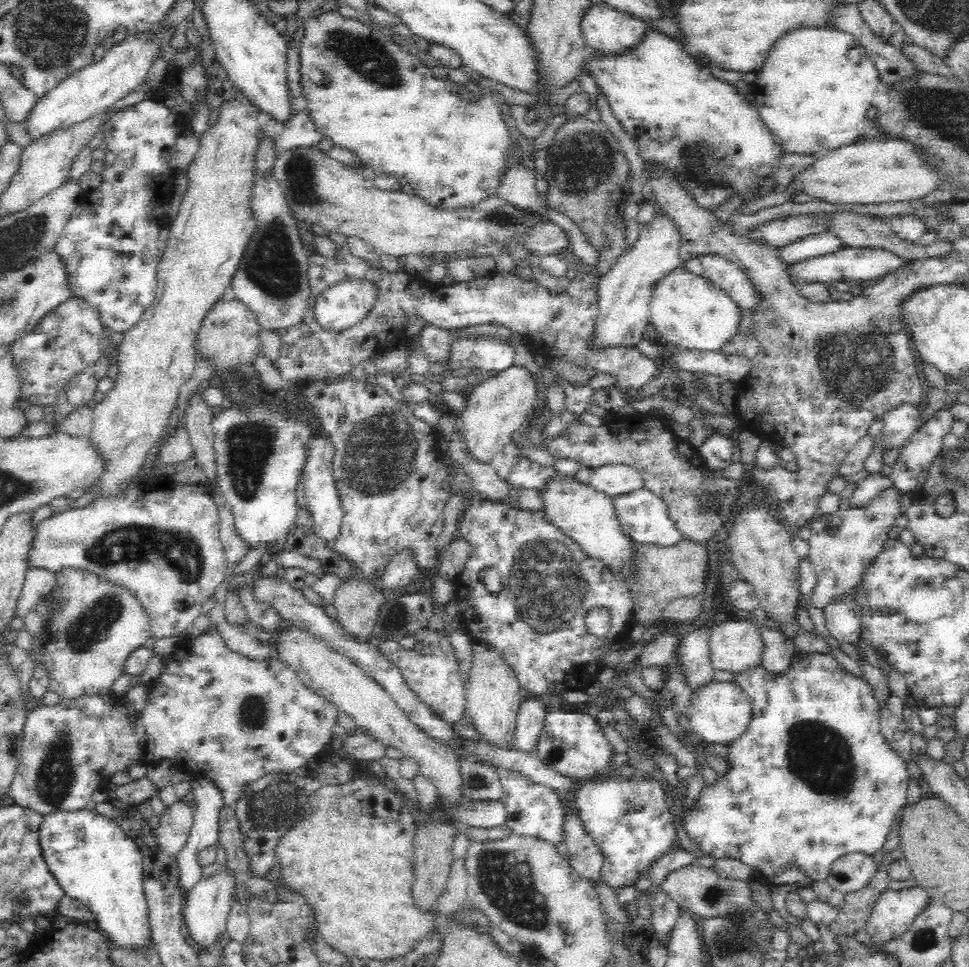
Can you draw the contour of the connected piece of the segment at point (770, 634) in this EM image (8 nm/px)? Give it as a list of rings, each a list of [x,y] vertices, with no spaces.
[[[759,629],[764,639],[761,665],[772,675],[787,673],[793,658],[798,656],[792,639],[788,639],[776,629]]]

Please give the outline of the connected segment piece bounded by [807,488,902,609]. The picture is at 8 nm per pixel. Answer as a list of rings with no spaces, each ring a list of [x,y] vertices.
[[[894,488],[884,490],[868,506],[860,509],[838,509],[832,514],[819,514],[808,525],[812,531],[809,546],[809,560],[814,568],[817,583],[812,591],[809,604],[815,608],[828,606],[836,597],[850,597],[855,600],[866,568],[880,556],[888,542],[888,532],[902,515],[899,500],[902,494]]]

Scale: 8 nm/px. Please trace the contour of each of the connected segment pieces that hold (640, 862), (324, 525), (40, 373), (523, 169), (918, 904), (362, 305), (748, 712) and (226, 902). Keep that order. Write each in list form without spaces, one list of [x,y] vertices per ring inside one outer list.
[[[611,774],[578,784],[571,803],[584,830],[604,855],[603,882],[608,886],[619,888],[632,885],[642,872],[671,852],[677,836],[666,789],[664,782],[650,777],[625,779]]]
[[[316,437],[307,444],[307,463],[304,465],[300,485],[305,493],[308,519],[312,524],[315,537],[319,537],[325,545],[332,544],[338,536],[344,518],[344,510],[333,476],[332,464],[335,446],[327,437]]]
[[[70,298],[42,316],[30,332],[7,346],[20,379],[21,398],[28,398],[30,404],[49,409],[56,394],[72,376],[105,355],[100,349],[103,330],[98,309],[82,298]]]
[[[523,163],[512,165],[508,169],[508,172],[504,174],[504,176],[502,176],[500,186],[497,188],[497,195],[500,196],[500,198],[507,200],[508,202],[511,202],[512,204],[519,206],[522,210],[524,210],[525,208],[525,210],[535,212],[536,214],[539,214],[539,216],[546,216],[546,220],[549,220],[546,211],[548,208],[545,208],[546,206],[544,206],[545,204],[544,200],[541,200],[539,198],[539,193],[536,191],[534,171],[530,170],[530,168],[524,165]]]
[[[921,886],[893,890],[886,888],[875,900],[865,931],[876,942],[888,942],[904,934],[928,906],[929,894]]]
[[[345,280],[318,296],[311,318],[324,330],[340,332],[360,322],[376,300],[372,283]]]
[[[710,681],[690,695],[689,720],[693,732],[708,744],[733,743],[744,734],[752,718],[752,703],[744,689],[734,681]]]
[[[222,866],[220,872],[213,876],[212,878],[200,879],[190,890],[187,891],[187,903],[183,906],[183,923],[186,924],[186,930],[188,931],[188,936],[190,940],[194,940],[195,946],[201,948],[210,948],[218,942],[221,934],[227,930],[227,920],[228,920],[228,910],[232,906],[232,890],[234,890],[234,877],[226,871],[225,866]]]

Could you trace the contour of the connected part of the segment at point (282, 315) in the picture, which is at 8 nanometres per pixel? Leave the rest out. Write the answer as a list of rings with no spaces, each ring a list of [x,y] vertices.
[[[273,173],[256,180],[251,196],[251,209],[257,220],[257,227],[234,273],[229,292],[256,315],[262,329],[278,332],[280,329],[299,325],[305,318],[304,314],[310,313],[312,290],[308,278],[309,254],[303,246],[301,226],[290,212],[283,188]]]

